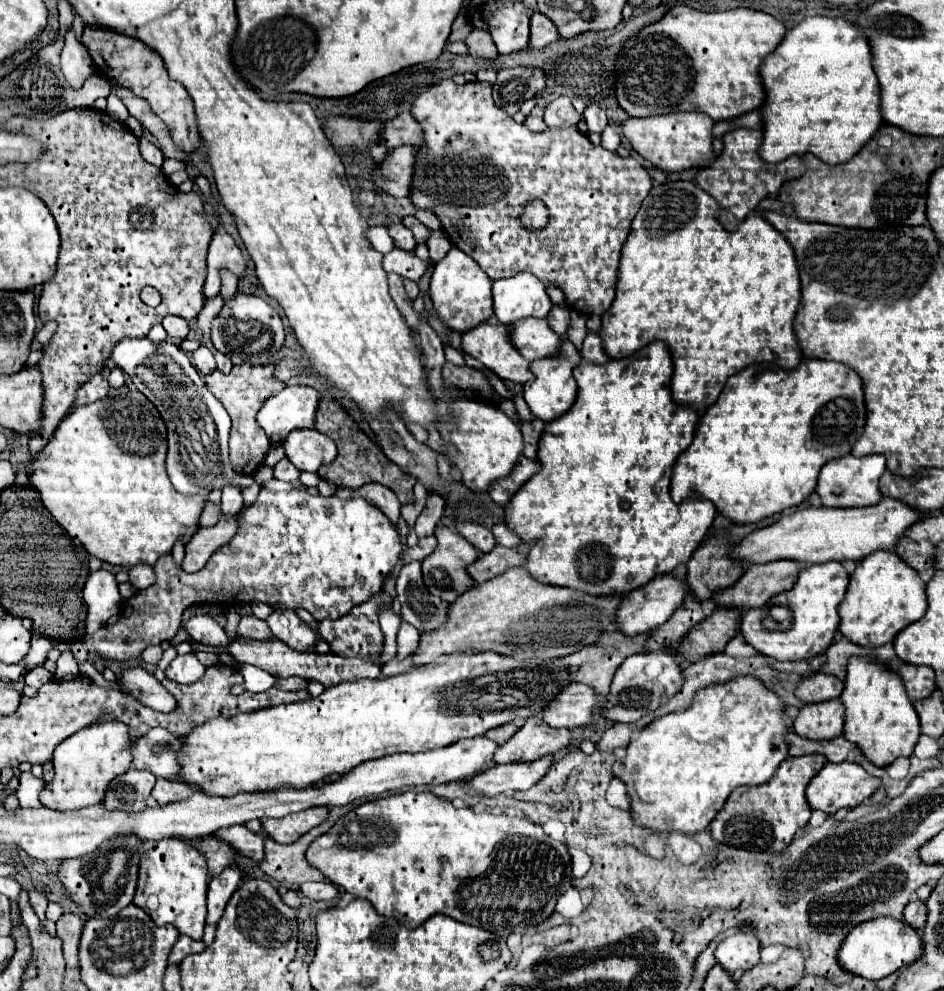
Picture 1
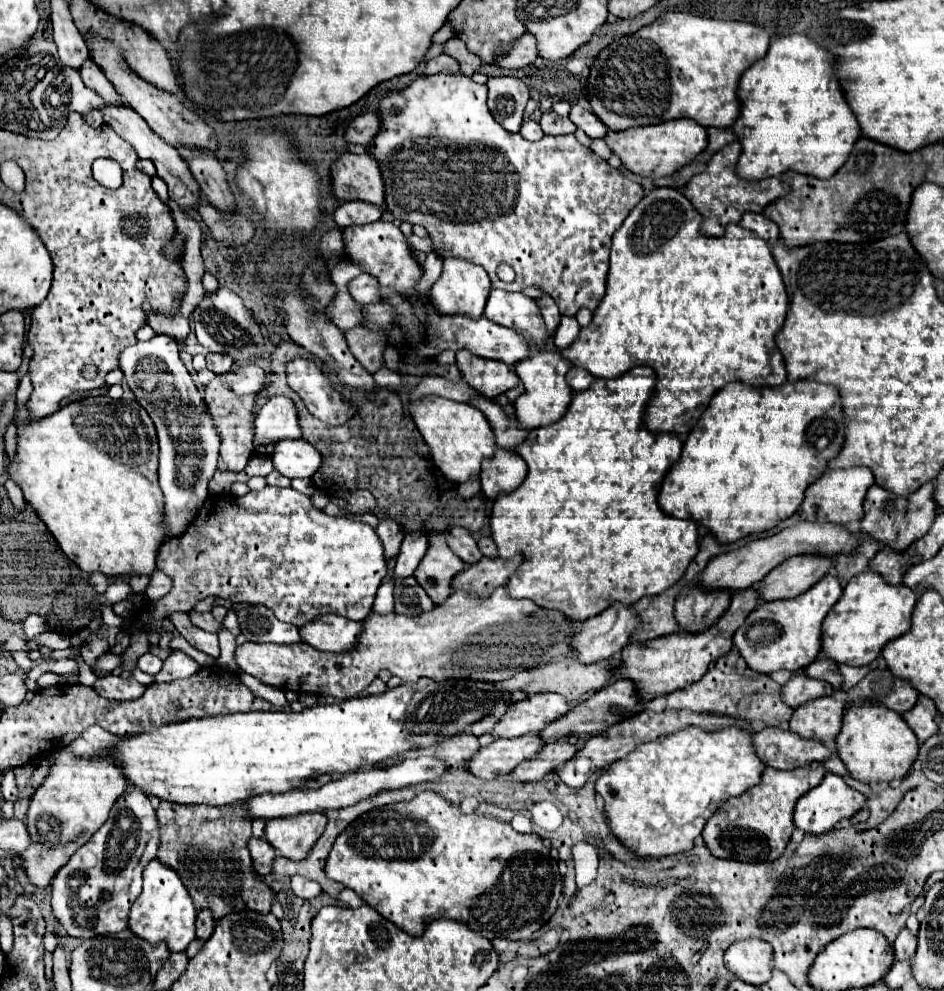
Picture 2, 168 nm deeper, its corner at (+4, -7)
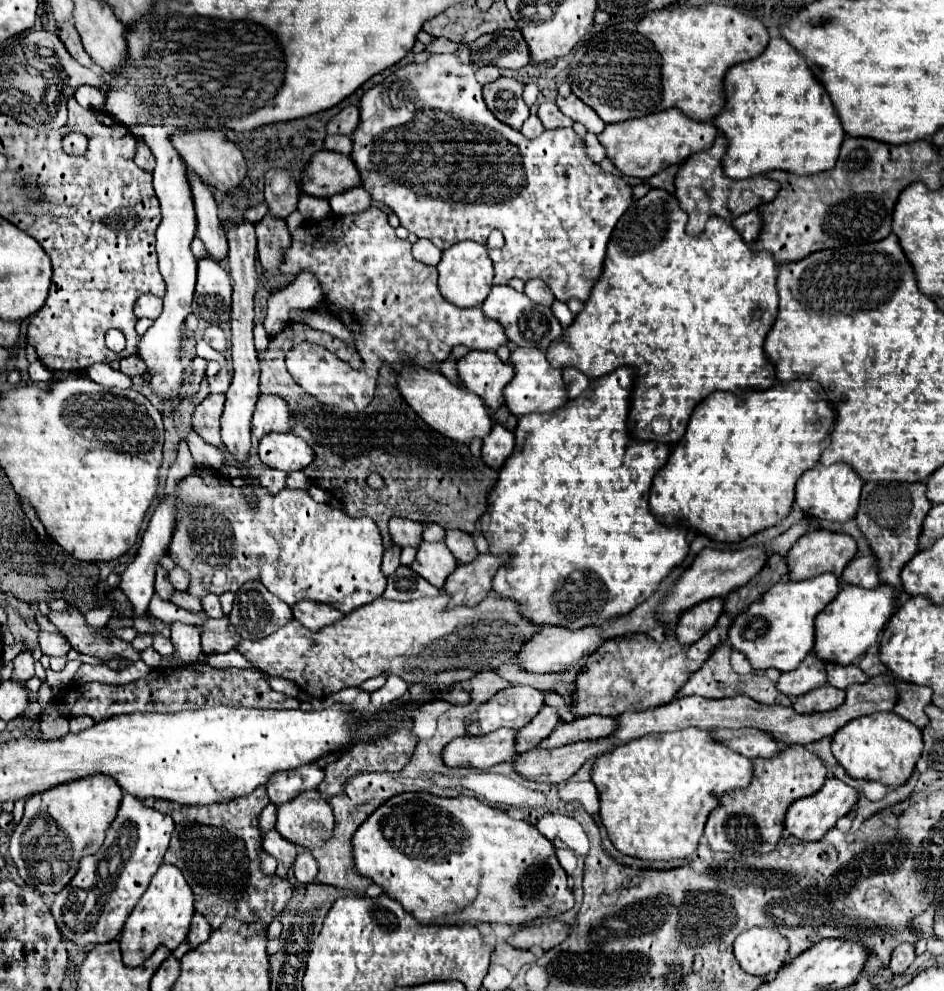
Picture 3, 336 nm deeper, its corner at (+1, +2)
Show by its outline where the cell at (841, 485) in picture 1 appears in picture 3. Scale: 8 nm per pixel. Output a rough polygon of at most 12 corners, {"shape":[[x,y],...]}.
{"shape":[[818,463],[798,479],[810,517],[846,523],[864,481],[850,465]]}

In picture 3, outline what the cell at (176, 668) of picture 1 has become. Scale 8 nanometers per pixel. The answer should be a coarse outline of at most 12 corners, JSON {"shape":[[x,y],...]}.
{"shape":[[172,625],[174,657],[160,665],[192,665],[204,653],[200,629]]}

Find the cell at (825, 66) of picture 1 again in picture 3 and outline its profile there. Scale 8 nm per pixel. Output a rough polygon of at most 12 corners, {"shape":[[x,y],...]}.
{"shape":[[772,37],[728,69],[726,177],[834,169],[846,131]]}

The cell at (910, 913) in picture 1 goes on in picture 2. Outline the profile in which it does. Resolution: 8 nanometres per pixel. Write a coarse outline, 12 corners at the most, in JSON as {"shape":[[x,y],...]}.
{"shape":[[905,928],[893,944],[895,960],[911,960],[917,938]]}

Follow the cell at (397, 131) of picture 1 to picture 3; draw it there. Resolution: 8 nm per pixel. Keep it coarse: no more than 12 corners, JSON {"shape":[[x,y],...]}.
{"shape":[[356,105],[342,109],[326,125],[328,133],[352,135],[360,123]]}

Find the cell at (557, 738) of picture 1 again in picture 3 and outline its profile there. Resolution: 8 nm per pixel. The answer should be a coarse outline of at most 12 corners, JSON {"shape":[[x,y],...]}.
{"shape":[[516,731],[458,737],[442,753],[448,767],[490,769],[514,761]]}

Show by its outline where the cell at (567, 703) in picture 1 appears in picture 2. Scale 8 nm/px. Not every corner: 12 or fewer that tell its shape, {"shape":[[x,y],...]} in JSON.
{"shape":[[535,694],[507,708],[487,744],[535,734],[563,716],[561,694]]}

